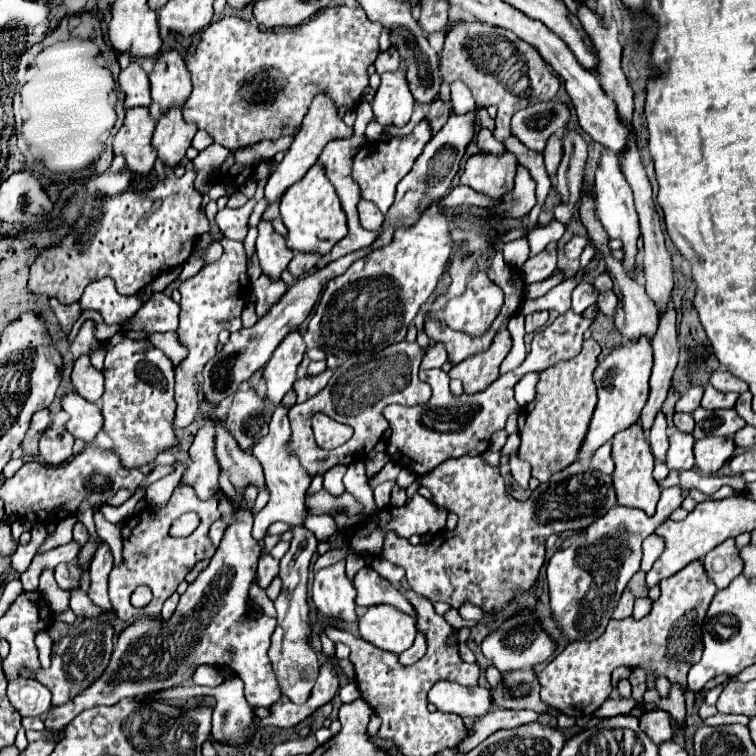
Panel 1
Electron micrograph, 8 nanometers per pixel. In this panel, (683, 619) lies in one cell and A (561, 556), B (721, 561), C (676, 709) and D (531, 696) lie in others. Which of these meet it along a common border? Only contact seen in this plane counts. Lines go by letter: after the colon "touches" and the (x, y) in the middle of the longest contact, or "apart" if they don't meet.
A: touches (593, 639)
B: touches (708, 575)
C: touches (679, 686)
D: touches (539, 692)

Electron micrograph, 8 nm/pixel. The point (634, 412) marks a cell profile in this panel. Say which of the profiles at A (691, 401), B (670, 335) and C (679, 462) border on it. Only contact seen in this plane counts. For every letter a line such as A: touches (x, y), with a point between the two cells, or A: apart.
A: apart
B: touches (649, 380)
C: apart

